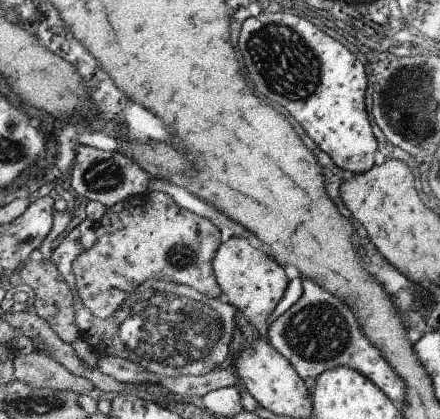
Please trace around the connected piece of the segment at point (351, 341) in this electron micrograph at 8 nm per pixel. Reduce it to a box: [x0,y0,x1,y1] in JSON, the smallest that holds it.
[267,280,404,402]

